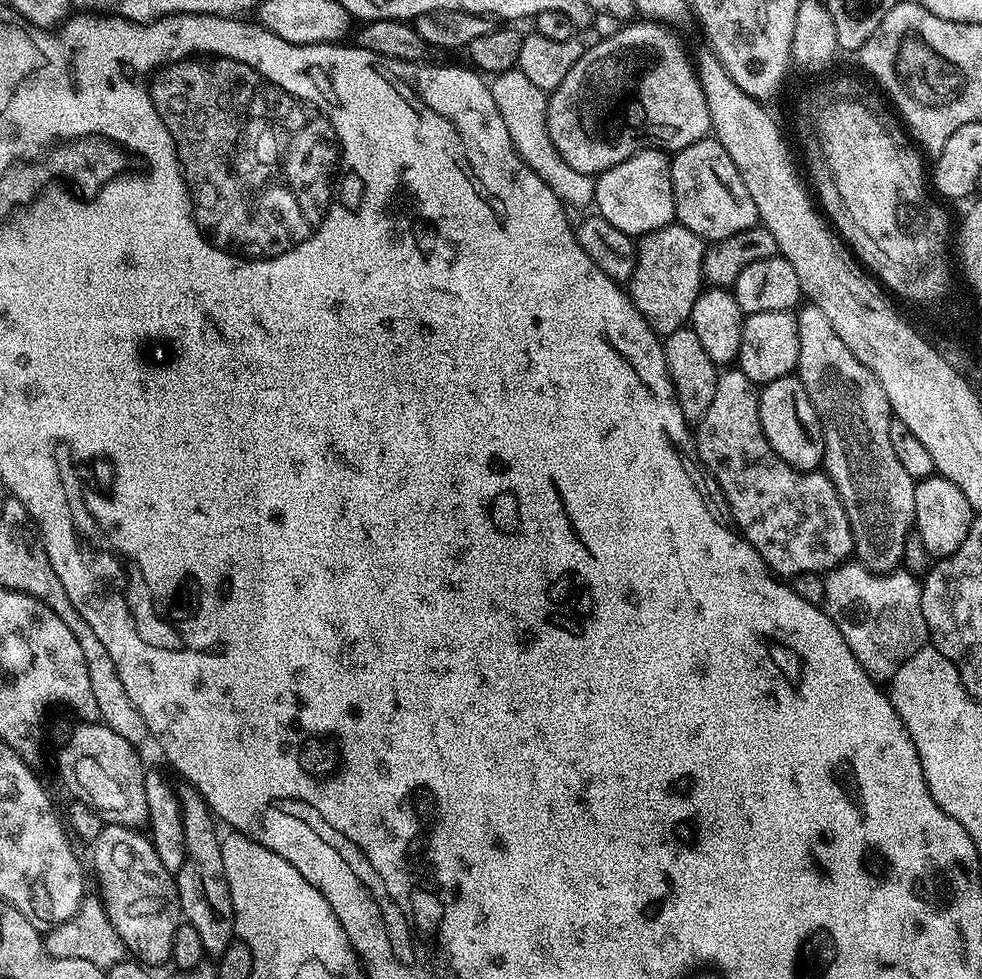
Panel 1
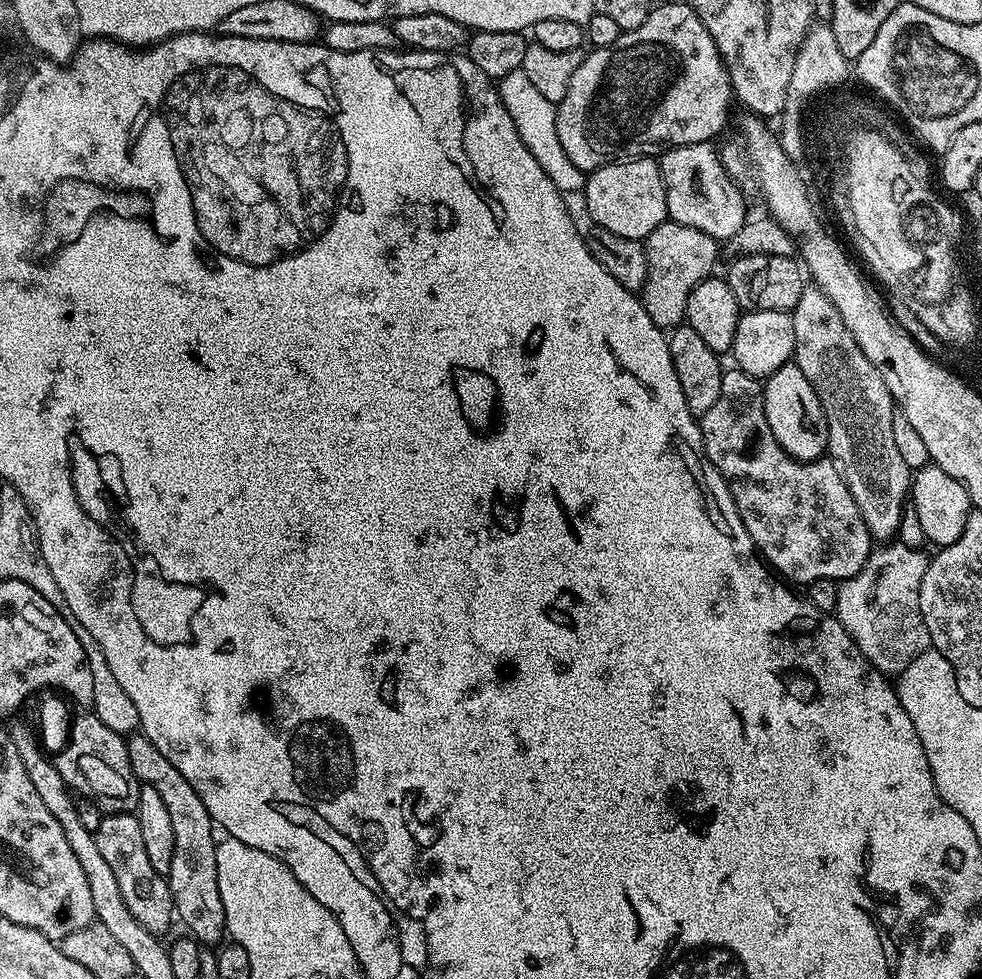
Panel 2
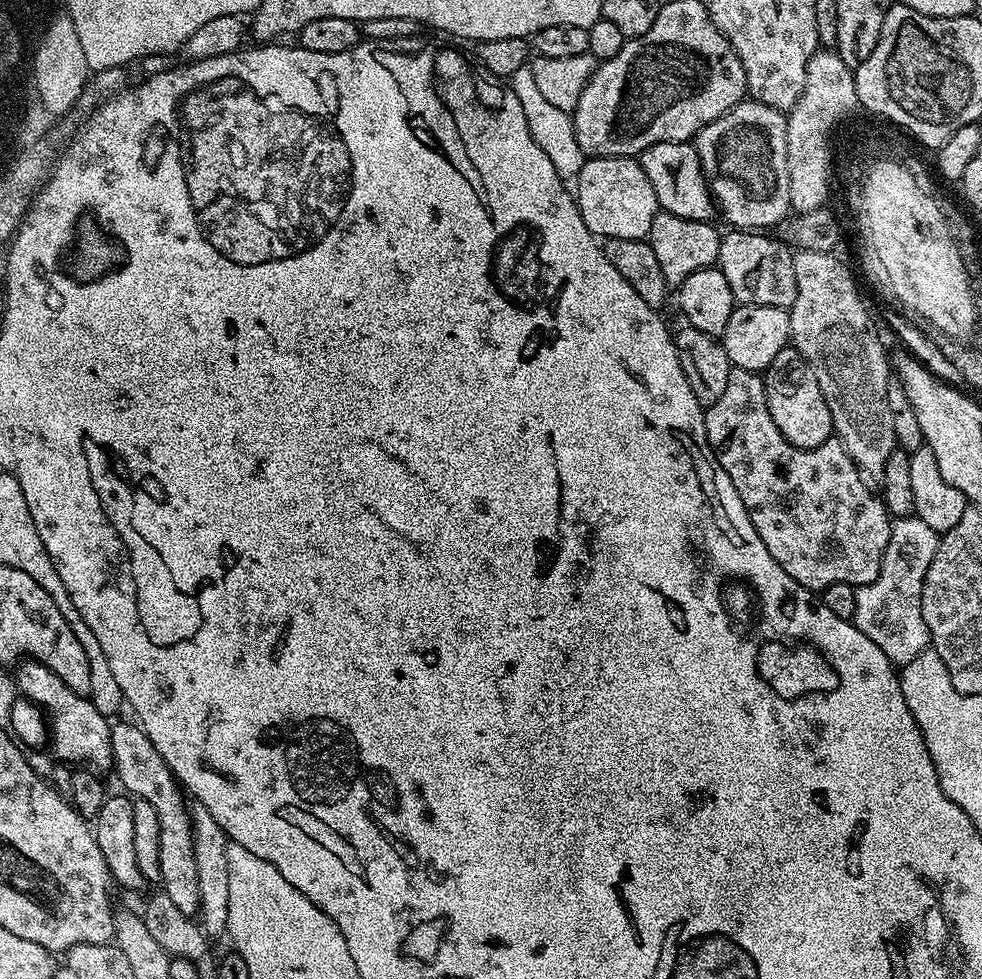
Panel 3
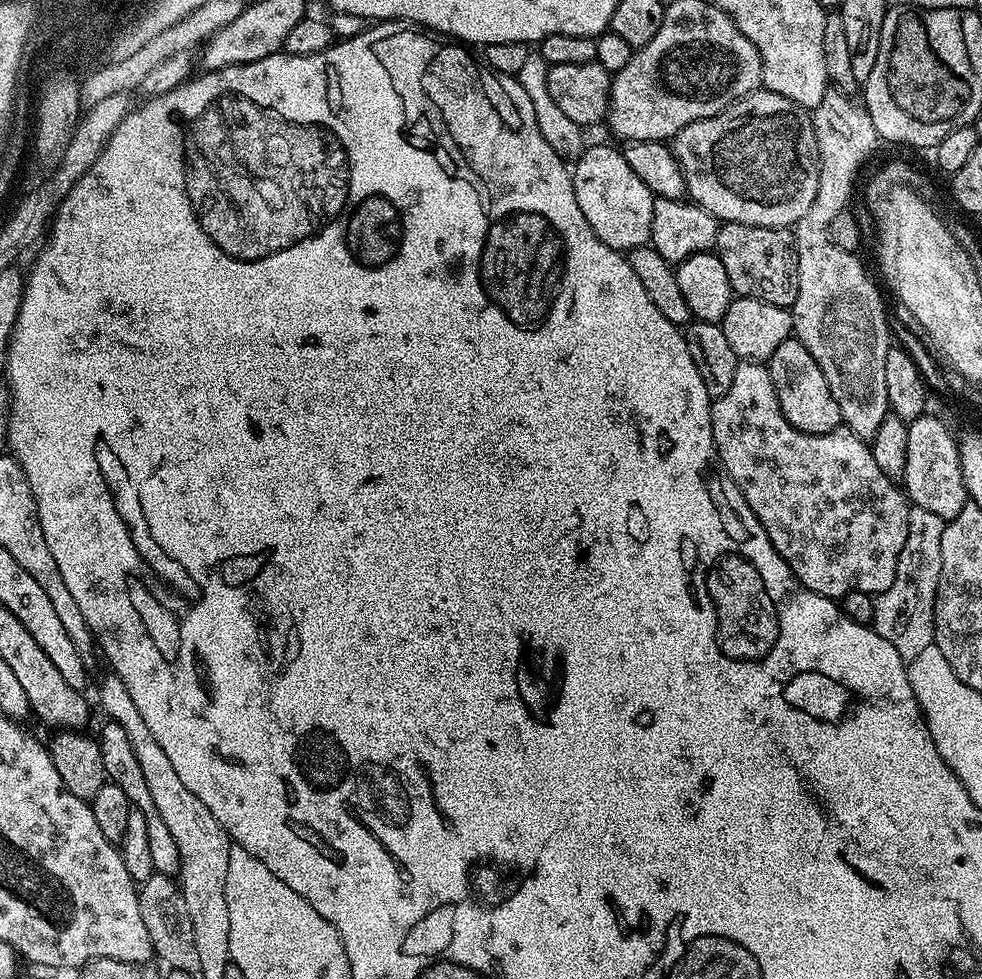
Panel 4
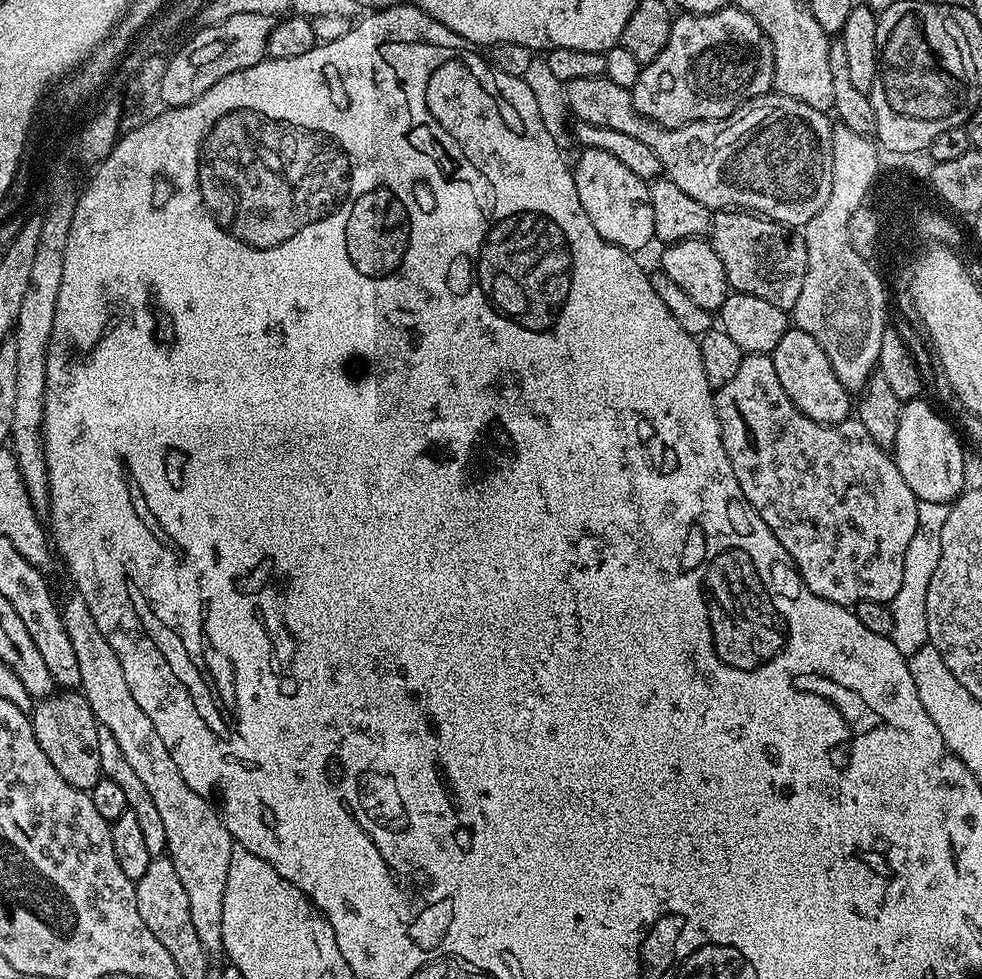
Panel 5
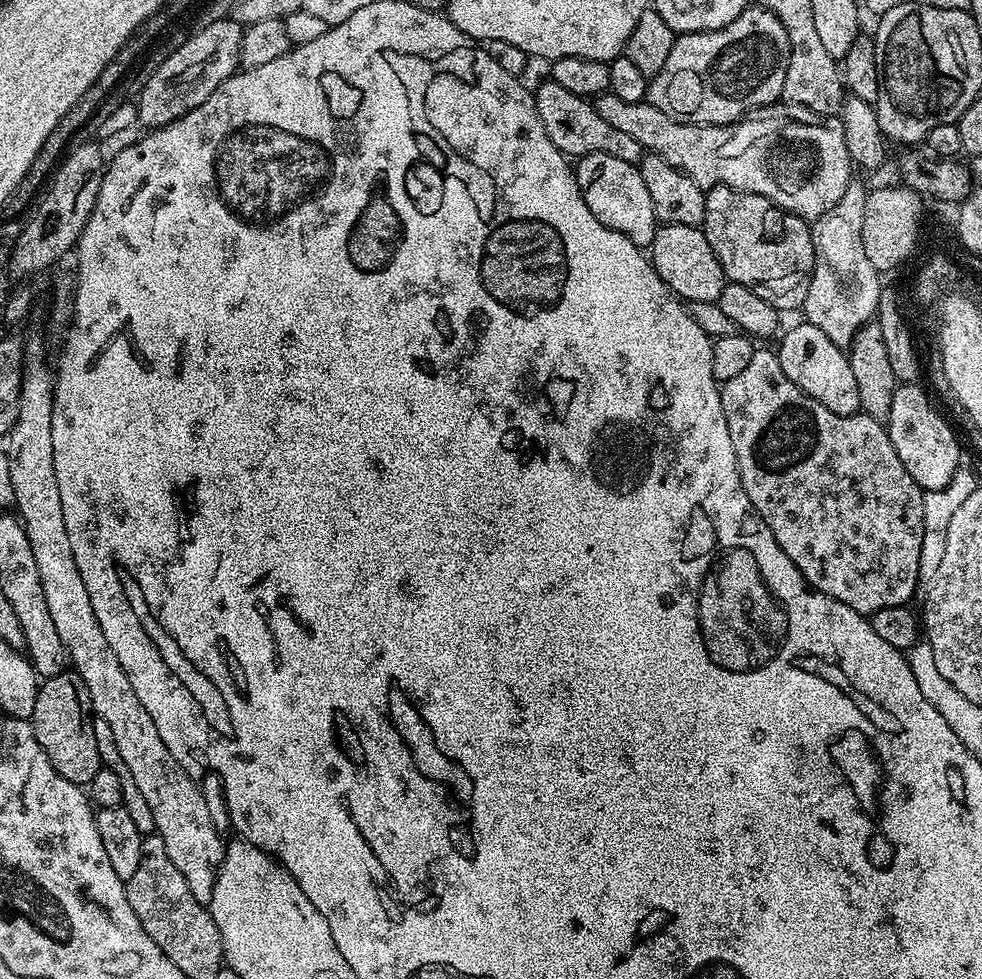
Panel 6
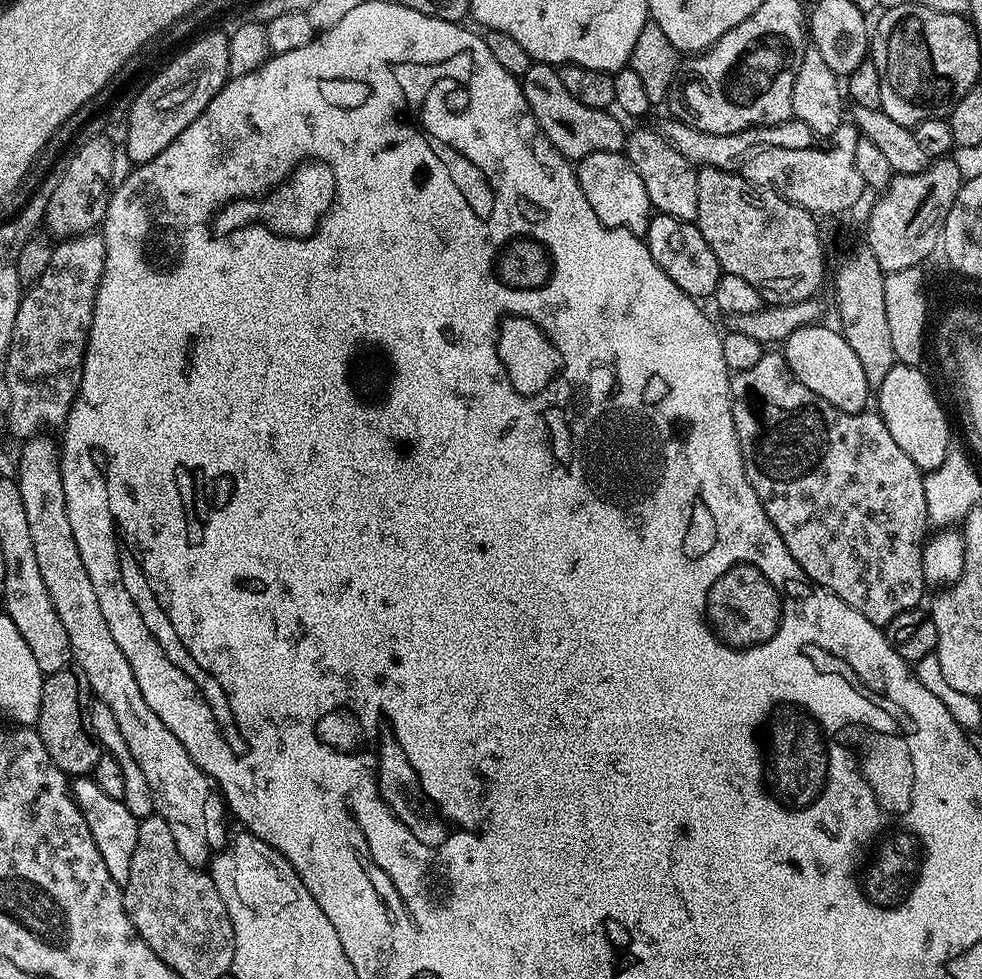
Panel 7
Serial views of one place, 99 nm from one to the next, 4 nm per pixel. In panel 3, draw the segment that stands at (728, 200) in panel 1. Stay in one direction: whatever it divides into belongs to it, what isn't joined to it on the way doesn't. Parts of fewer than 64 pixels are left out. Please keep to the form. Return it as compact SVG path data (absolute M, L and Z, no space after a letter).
M691 143L655 144L640 153L638 159L646 178L650 178L650 186L654 186L656 203L663 211L691 220L711 221L712 215L717 215L718 209L712 190L708 187L708 179L704 177L702 162Z

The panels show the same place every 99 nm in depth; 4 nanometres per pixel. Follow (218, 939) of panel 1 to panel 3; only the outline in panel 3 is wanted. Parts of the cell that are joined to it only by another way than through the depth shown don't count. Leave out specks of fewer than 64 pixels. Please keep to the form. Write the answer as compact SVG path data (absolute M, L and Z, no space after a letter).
M139 723L111 725L110 750L112 751L112 768L120 779L125 793L137 800L150 802L154 814L158 814L158 866L162 866L162 891L174 901L174 906L182 914L195 917L200 911L198 898L198 866L194 863L194 838L192 837L192 814L176 775L166 766L162 754L154 750L147 734L140 729Z

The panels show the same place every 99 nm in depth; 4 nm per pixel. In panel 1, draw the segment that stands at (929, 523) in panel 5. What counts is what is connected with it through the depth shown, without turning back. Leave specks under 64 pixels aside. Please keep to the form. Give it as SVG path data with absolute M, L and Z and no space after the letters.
M845 562L832 569L824 576L823 611L838 626L842 638L846 638L846 646L858 658L858 662L866 670L866 674L874 681L891 681L892 675L910 658L919 648L929 643L928 627L922 618L922 598L920 597L921 581L905 570L897 570L887 574L877 574L868 571L859 562Z

